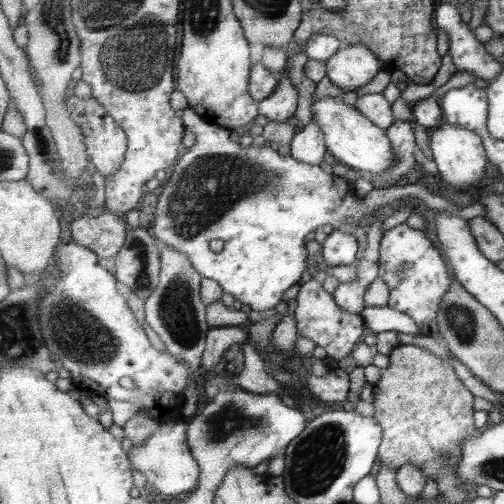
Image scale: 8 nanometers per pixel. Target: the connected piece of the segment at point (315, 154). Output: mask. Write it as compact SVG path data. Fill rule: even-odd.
M313 120L303 132L299 132L291 144L291 156L299 162L319 166L327 154L327 136L323 134L321 126Z

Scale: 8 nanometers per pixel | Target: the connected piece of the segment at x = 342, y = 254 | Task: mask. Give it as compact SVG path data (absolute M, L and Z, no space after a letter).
M335 230L323 246L323 258L329 268L335 266L355 266L359 262L359 242L353 234Z

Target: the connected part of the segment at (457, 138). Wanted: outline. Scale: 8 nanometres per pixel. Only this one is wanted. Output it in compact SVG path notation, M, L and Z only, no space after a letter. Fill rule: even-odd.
M443 124L439 126L433 136L431 136L431 152L433 152L433 162L439 168L439 174L453 186L475 186L481 182L481 178L485 176L487 170L487 162L489 162L489 154L485 148L485 140L481 138L481 134L469 130L469 128L461 128L457 124Z

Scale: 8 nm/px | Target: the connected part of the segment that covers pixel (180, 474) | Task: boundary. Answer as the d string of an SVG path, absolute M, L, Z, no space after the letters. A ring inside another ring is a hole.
M163 422L161 430L157 430L143 448L131 450L133 466L147 476L147 482L155 486L155 492L163 496L179 496L179 494L193 494L195 488L201 486L201 464L193 456L187 438L187 424L179 422Z

